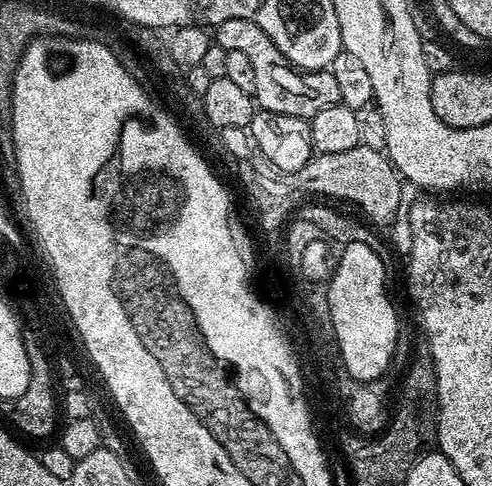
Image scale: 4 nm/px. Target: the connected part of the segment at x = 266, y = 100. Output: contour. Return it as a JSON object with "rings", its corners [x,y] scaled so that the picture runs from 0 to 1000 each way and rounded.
{"rings":[[[455,41],[455,49],[433,56],[431,78],[441,93],[453,95],[457,103],[498,107],[504,115],[504,123],[512,130],[512,148],[520,154],[520,181],[512,200],[522,224],[569,230],[575,239],[602,239],[628,247],[642,239],[642,230],[693,212],[691,179],[683,175],[683,156],[675,156],[669,140],[628,148],[606,142],[577,115],[577,107],[569,107],[569,99],[561,99],[561,91],[553,91],[545,66],[537,66],[537,58],[528,58],[528,49],[512,49],[512,41]]]}

